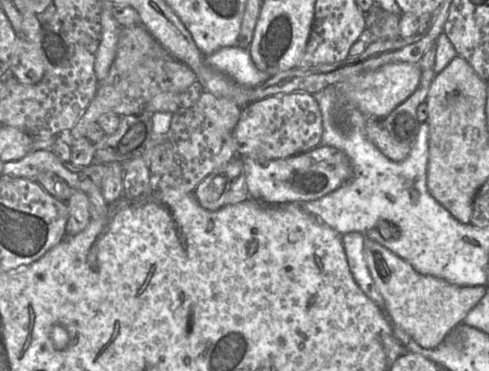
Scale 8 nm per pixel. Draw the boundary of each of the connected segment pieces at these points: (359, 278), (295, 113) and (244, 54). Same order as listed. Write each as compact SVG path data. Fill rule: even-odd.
M349 232L342 235L348 266L355 282L362 292L381 309L384 301L366 264L364 242L365 236L360 232Z
M292 92L252 102L242 108L233 136L237 155L259 162L288 158L321 144L322 115L313 94Z
M237 46L223 47L205 56L205 62L244 87L253 88L272 77L268 73L257 69L248 49Z

